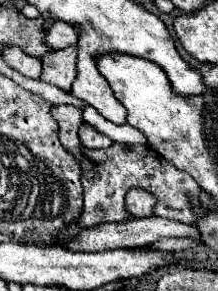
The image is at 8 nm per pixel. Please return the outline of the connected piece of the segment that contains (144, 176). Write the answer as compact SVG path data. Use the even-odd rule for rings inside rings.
M56 105L54 119L60 125L60 139L62 139L64 147L70 149L80 159L82 169L84 169L84 175L82 175L84 213L78 219L80 227L96 227L104 219L128 217L124 211L124 195L130 187L142 187L156 195L156 201L158 201L156 215L158 217L168 217L168 219L176 219L176 221L194 225L194 213L190 211L190 203L186 203L186 197L182 195L182 191L186 191L186 195L194 195L194 199L198 199L200 187L188 173L176 169L174 165L170 165L170 161L162 159L156 151L152 151L150 147L144 147L144 145L112 143L112 147L96 151L96 157L90 157L90 155L94 155L94 151L84 149L78 141L78 127L82 125L82 111L72 105Z

